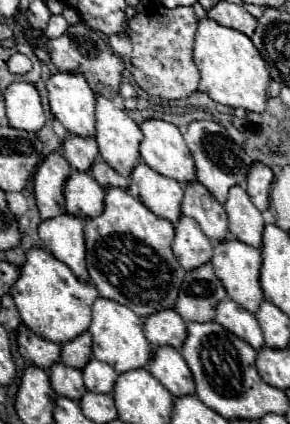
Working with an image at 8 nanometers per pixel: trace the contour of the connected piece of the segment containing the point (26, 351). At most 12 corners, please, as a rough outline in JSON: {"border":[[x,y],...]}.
{"border":[[18,329],[18,351],[34,367],[60,359],[62,347]]}

